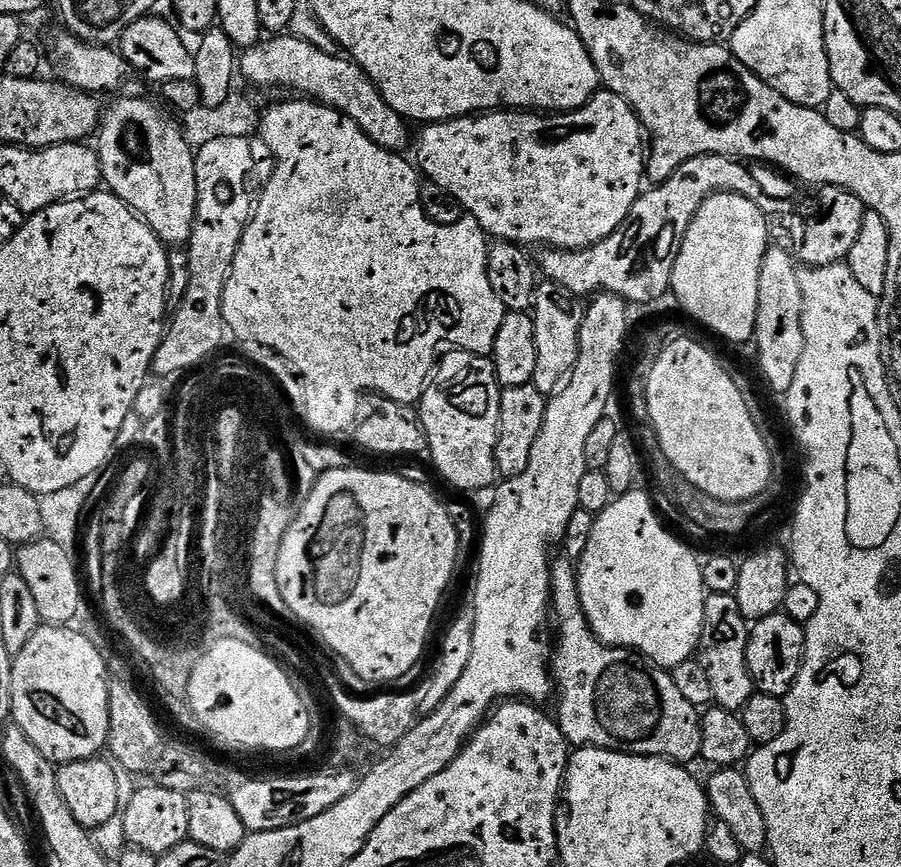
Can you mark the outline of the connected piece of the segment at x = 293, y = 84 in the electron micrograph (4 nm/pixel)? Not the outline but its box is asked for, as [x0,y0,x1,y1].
[238,34,410,153]

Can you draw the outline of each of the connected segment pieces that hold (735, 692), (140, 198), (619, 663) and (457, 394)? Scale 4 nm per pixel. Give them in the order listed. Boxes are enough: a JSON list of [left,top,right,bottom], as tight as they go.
[[698,594,754,713],[98,98,196,246],[550,558,702,766],[418,350,501,494]]

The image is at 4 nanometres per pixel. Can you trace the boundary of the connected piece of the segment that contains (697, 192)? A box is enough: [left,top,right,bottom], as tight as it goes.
[538,156,789,306]

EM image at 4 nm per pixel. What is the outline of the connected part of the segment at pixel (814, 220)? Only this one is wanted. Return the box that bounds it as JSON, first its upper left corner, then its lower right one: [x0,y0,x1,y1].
[791,186,866,268]

